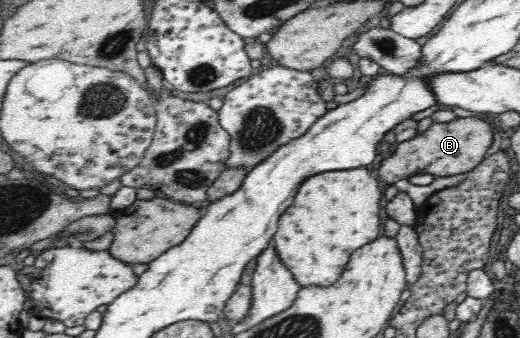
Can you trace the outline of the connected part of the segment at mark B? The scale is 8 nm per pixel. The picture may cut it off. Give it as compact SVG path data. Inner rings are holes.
M456 117L451 122L435 122L424 133L395 144L391 155L381 161L378 178L380 182L393 185L413 174L432 174L434 178L466 174L486 157L492 142L492 124L479 117Z

